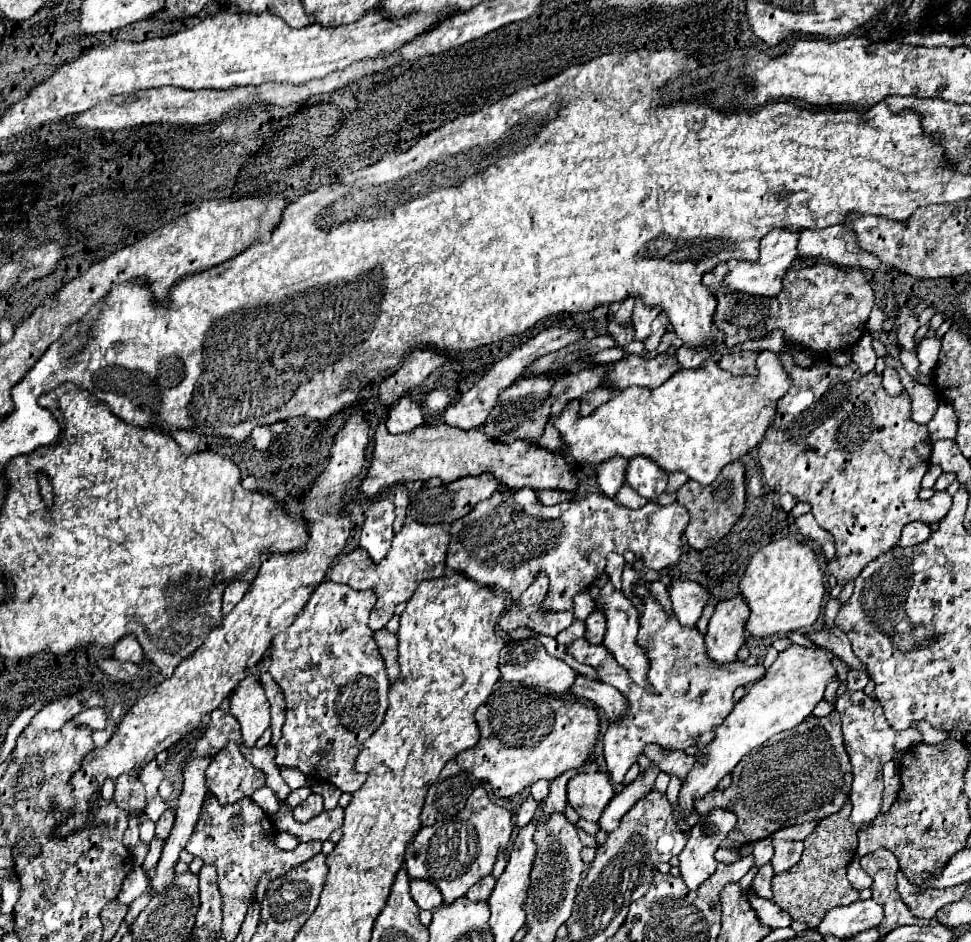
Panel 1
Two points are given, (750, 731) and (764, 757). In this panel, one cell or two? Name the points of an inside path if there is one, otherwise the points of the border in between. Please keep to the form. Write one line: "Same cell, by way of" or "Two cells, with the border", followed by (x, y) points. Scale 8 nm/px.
Two cells, with the border (731, 775), (731, 772), (743, 759), (743, 756), (759, 749), (766, 741), (778, 735), (778, 733), (791, 731), (812, 715)

